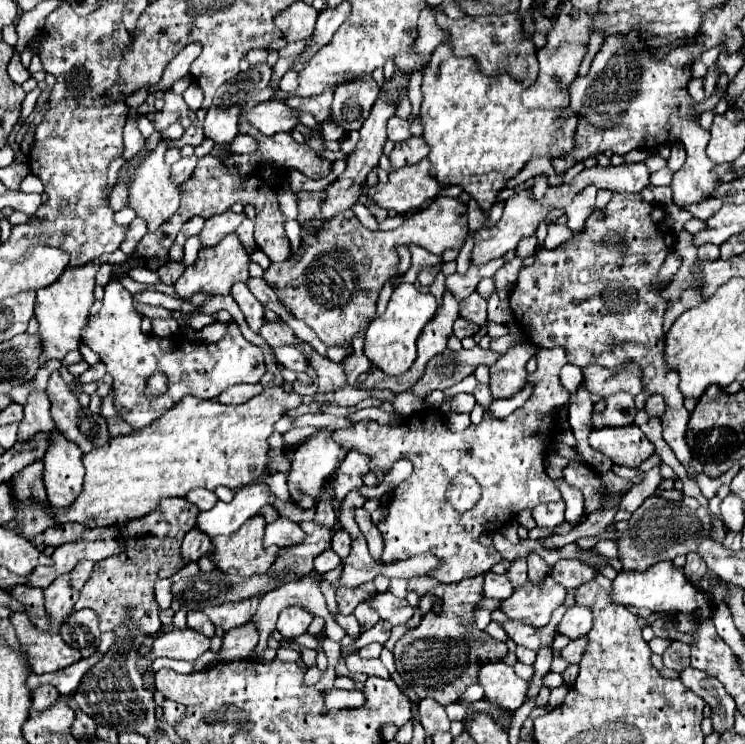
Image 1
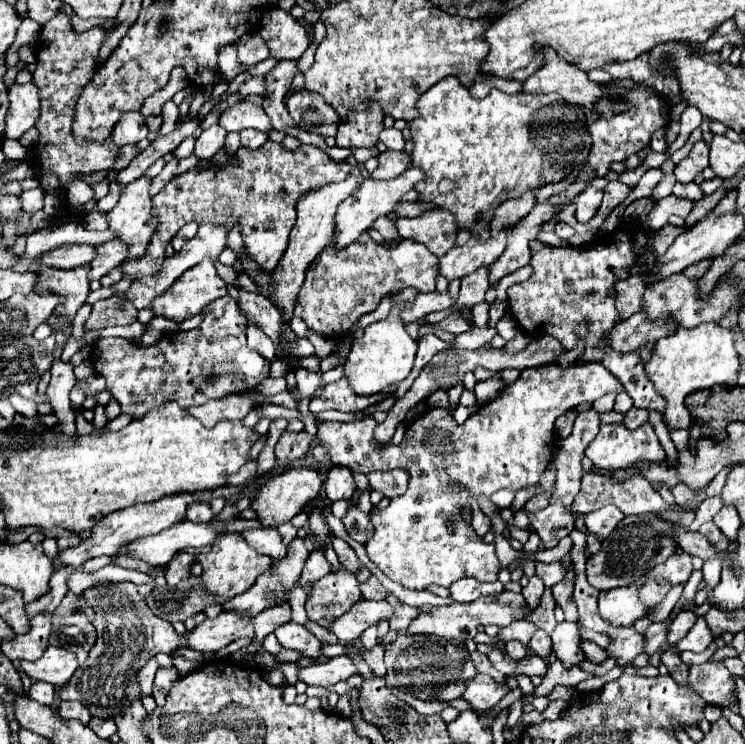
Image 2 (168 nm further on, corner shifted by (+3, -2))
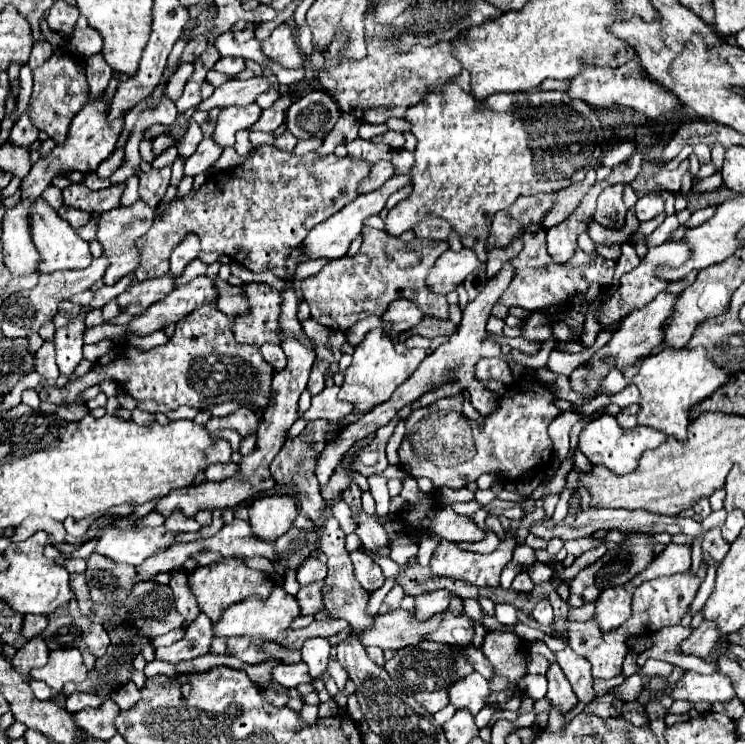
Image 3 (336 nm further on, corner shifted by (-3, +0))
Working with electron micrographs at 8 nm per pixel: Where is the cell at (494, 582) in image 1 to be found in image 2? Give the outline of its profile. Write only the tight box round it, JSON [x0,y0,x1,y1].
[449,578,504,603]

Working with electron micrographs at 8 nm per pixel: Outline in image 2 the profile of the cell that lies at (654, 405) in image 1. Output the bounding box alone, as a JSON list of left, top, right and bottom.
[623,406,649,430]

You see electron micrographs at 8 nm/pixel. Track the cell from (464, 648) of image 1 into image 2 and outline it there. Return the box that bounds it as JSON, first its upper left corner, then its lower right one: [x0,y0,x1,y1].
[385,634,477,702]

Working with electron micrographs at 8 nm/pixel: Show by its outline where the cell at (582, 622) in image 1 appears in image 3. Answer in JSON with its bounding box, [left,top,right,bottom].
[557,646,595,704]

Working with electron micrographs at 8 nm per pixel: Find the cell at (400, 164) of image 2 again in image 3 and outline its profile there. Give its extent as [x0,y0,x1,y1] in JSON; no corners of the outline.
[361,162,395,194]

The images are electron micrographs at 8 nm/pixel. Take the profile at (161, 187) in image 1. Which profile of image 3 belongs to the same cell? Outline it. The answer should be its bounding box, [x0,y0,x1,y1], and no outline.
[97,200,153,284]

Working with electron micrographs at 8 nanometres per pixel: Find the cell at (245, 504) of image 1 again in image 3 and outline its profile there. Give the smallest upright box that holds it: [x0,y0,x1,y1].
[95,526,181,566]

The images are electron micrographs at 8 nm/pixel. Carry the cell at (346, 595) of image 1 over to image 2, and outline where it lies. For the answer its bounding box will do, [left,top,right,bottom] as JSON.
[361,576,389,600]

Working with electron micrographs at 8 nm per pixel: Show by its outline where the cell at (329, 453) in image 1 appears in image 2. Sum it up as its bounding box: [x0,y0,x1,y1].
[251,470,321,528]

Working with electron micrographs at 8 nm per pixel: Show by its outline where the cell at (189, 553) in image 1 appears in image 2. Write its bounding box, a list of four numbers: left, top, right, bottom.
[165,552,195,586]

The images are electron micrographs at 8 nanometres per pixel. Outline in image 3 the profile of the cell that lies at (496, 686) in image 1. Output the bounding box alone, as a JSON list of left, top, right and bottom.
[449,672,491,716]

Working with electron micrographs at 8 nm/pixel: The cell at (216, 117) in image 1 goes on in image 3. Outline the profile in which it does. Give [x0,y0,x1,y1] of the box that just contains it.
[185,138,221,176]

